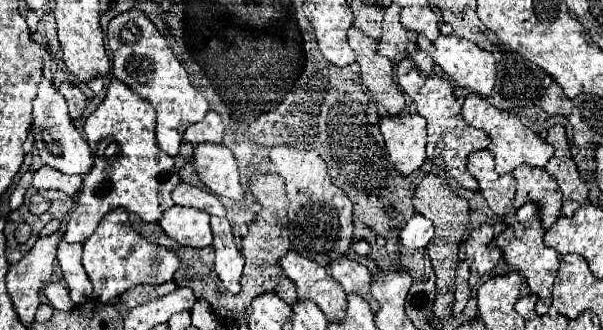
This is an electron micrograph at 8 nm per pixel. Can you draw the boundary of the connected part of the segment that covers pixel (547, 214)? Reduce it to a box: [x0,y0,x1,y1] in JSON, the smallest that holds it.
[513,166,561,228]

